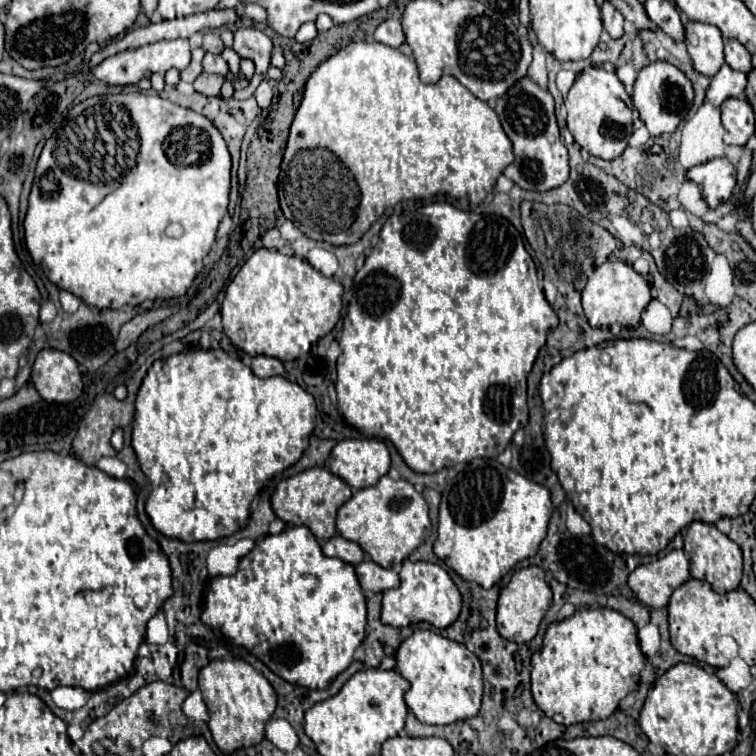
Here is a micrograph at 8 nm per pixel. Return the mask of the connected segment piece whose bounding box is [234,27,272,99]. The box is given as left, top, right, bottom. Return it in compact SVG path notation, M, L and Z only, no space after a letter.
M242 27L234 31L234 51L240 57L248 57L256 65L256 73L250 81L250 87L242 91L234 91L236 99L248 99L260 85L260 81L266 77L266 71L270 67L270 53L272 53L272 41L270 37L254 27Z

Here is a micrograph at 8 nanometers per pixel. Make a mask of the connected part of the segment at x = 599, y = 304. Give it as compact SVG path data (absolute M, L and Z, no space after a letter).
M610 259L596 267L582 291L582 307L592 327L612 327L614 323L622 327L636 327L640 325L640 315L650 301L652 293L648 281L636 273L632 265L618 259Z

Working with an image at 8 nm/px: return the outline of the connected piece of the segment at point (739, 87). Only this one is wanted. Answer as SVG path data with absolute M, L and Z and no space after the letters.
M722 65L720 71L710 79L704 103L712 101L712 105L720 107L724 99L728 97L744 97L744 89L746 89L746 75L740 71L730 69L728 65Z

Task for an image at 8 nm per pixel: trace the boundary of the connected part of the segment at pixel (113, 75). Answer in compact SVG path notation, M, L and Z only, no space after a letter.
M172 39L172 41L156 41L138 49L128 49L104 59L98 67L92 69L94 77L108 85L138 85L140 79L150 77L152 73L166 75L168 69L176 67L178 71L186 69L190 63L190 45L188 39Z

